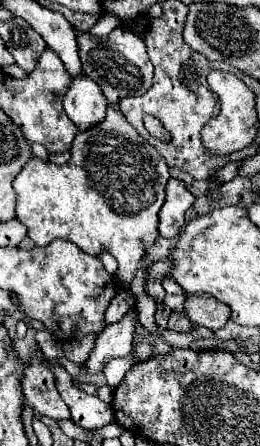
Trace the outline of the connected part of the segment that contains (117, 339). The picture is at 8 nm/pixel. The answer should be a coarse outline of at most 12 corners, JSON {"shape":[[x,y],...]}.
{"shape":[[133,306],[99,334],[89,360],[91,372],[107,360],[127,356],[139,310]]}

